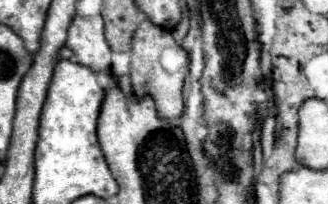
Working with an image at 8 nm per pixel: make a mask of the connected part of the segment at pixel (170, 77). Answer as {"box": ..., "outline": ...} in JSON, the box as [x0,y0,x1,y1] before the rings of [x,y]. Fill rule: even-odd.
{"box":[131,20,189,118],"outline":[[[143,20],[131,38],[131,86],[139,98],[151,96],[159,118],[179,118],[183,112],[183,78],[189,70],[187,52],[173,40],[171,32]]]}

